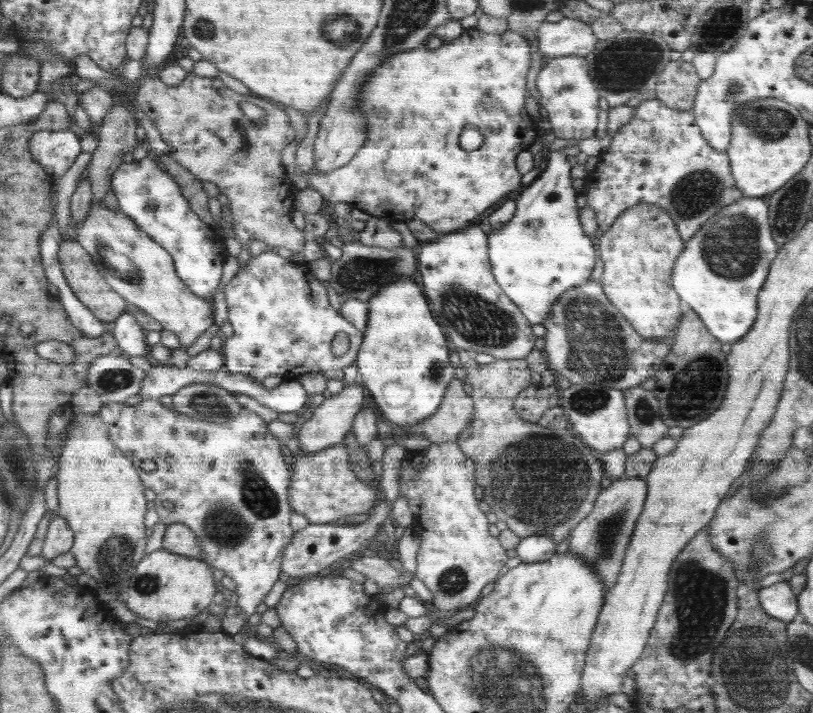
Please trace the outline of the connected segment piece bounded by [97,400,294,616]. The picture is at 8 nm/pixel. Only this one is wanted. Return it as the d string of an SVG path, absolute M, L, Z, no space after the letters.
M142 400L136 406L126 406L124 403L104 404L97 414L107 424L111 441L124 452L126 458L130 458L130 462L133 462L135 467L140 468L140 463L146 459L152 460L156 464L154 472L142 474L142 481L145 482L146 488L150 488L156 493L154 511L159 516L160 522L167 525L184 523L190 527L190 530L193 530L193 533L197 535L197 541L200 542L201 552L203 552L201 560L209 562L209 565L217 570L224 570L224 574L234 580L237 584L234 597L235 606L240 612L246 612L248 616L252 616L258 605L262 601L267 601L270 589L280 578L280 564L283 564L282 552L289 546L290 541L293 540L292 536L294 536L294 529L290 526L290 474L288 474L288 466L286 466L286 460L284 460L282 450L280 450L280 442L268 432L268 424L264 424L264 420L256 411L251 411L248 408L243 408L228 421L216 422L215 420L197 419L193 416L180 414L174 408L170 409L163 406L159 400Z

